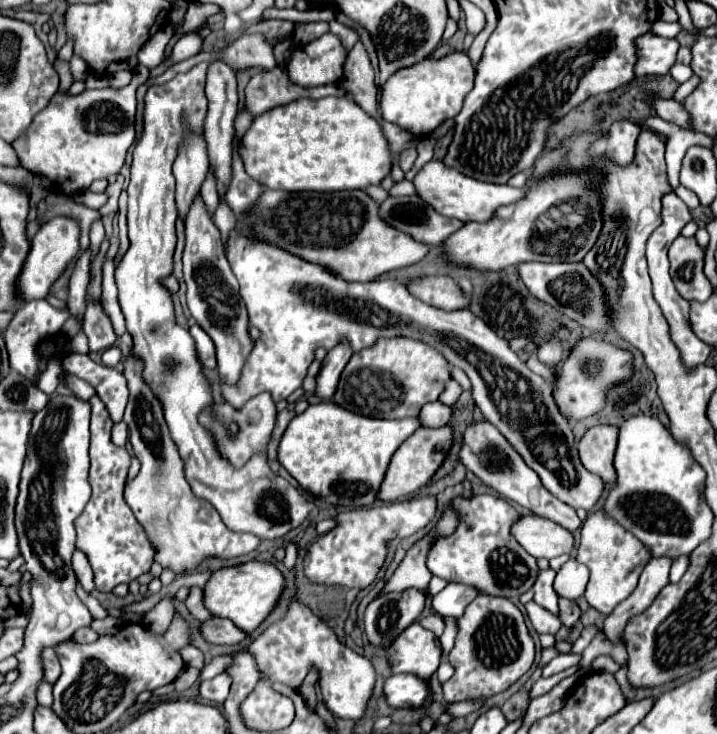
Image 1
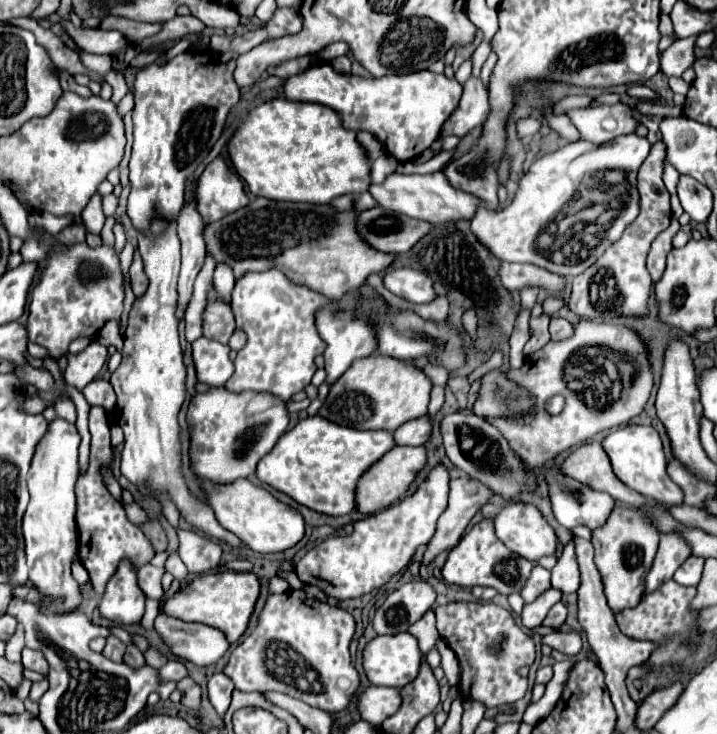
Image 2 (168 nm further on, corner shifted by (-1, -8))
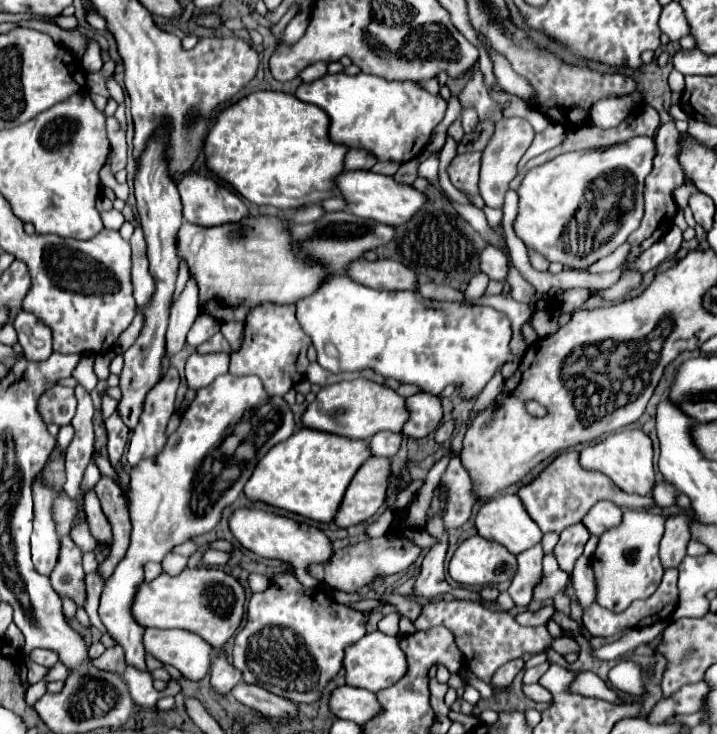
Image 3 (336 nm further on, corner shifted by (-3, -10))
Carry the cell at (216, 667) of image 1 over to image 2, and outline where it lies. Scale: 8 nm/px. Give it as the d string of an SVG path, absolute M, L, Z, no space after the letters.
M302 590L272 594L260 614L258 628L232 651L222 672L232 678L238 690L282 692L324 712L342 712L360 686L360 674L348 650L352 636L354 618L348 612L308 600Z

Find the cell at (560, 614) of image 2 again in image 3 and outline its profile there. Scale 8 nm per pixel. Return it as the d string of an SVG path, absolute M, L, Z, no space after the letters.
M540 606L538 610L522 610L516 614L516 622L522 626L542 626L546 624L554 614L554 606Z

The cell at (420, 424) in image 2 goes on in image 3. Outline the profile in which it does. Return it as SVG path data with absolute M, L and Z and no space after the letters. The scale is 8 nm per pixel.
M380 432L380 434L374 434L368 440L368 450L370 450L372 456L386 456L386 458L390 458L400 448L400 442L402 442L402 436L400 434Z

